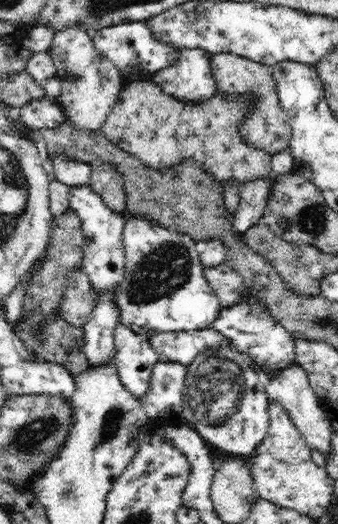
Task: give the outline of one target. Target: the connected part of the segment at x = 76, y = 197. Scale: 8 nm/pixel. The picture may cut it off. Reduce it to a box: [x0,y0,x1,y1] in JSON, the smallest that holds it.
[68,184,126,293]

